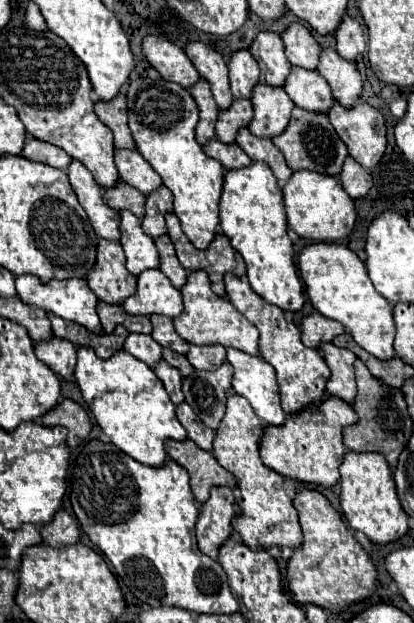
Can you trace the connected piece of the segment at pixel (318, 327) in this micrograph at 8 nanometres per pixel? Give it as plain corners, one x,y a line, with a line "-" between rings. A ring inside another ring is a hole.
313,311
311,315
303,317
303,321
301,321
301,333
303,333
301,339
311,349
317,349
325,341
333,341
333,337
343,331
345,331
345,327
339,321
333,321
329,317
321,315
319,311

